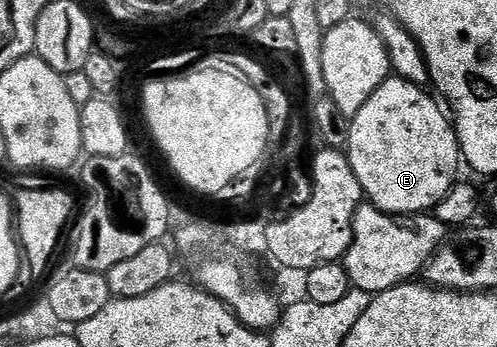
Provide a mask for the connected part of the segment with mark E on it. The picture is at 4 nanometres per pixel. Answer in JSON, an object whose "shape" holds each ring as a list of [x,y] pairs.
{"shape":[[[387,78],[349,121],[350,165],[365,199],[392,216],[429,213],[456,183],[458,136],[443,105],[426,91],[406,80]]]}

